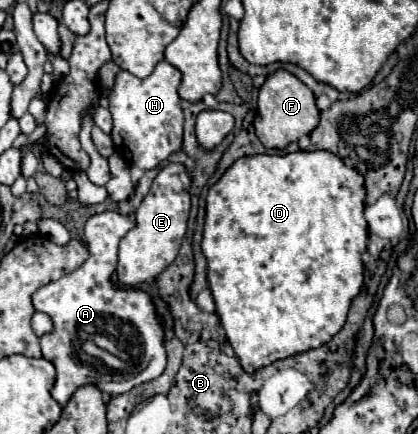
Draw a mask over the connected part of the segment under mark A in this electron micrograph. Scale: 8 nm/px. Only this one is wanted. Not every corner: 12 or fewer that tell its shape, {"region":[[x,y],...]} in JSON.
{"region":[[93,215],[89,257],[41,287],[41,351],[65,405],[157,379],[151,295],[111,283],[135,215]]}

